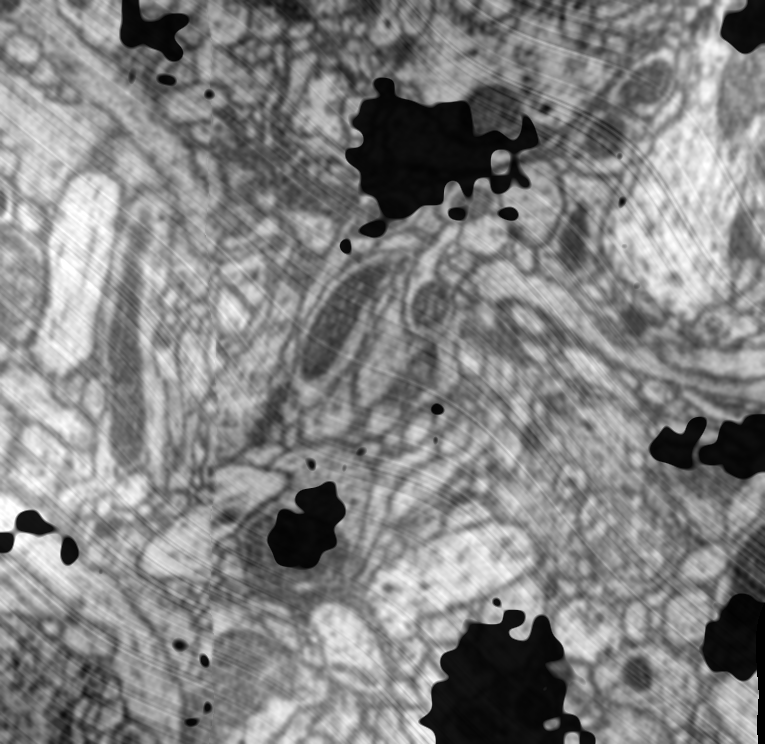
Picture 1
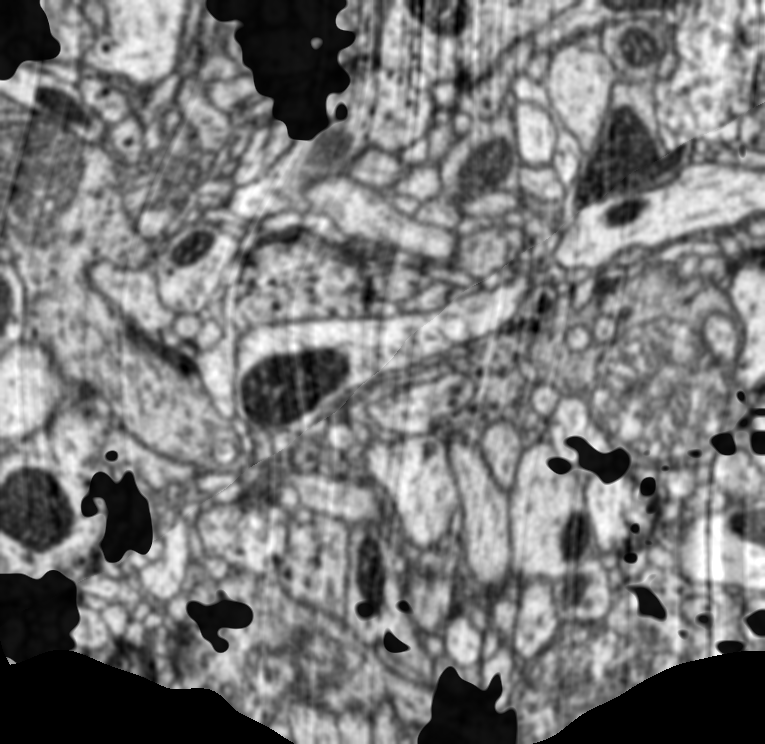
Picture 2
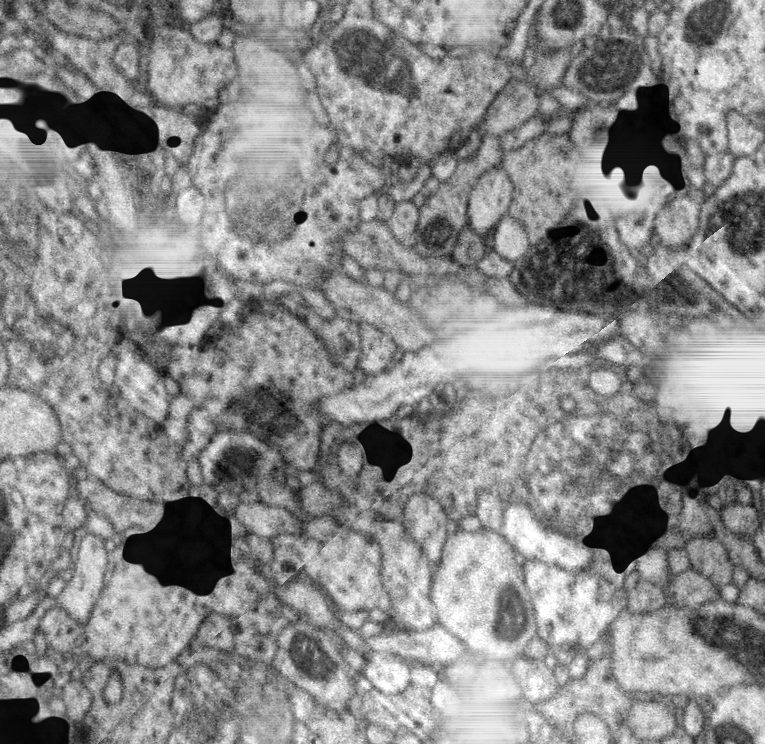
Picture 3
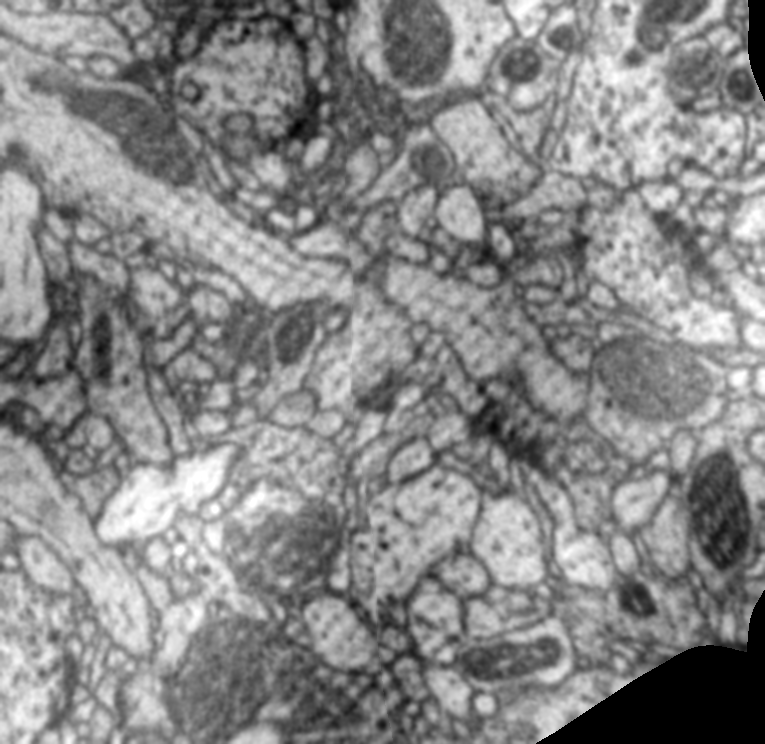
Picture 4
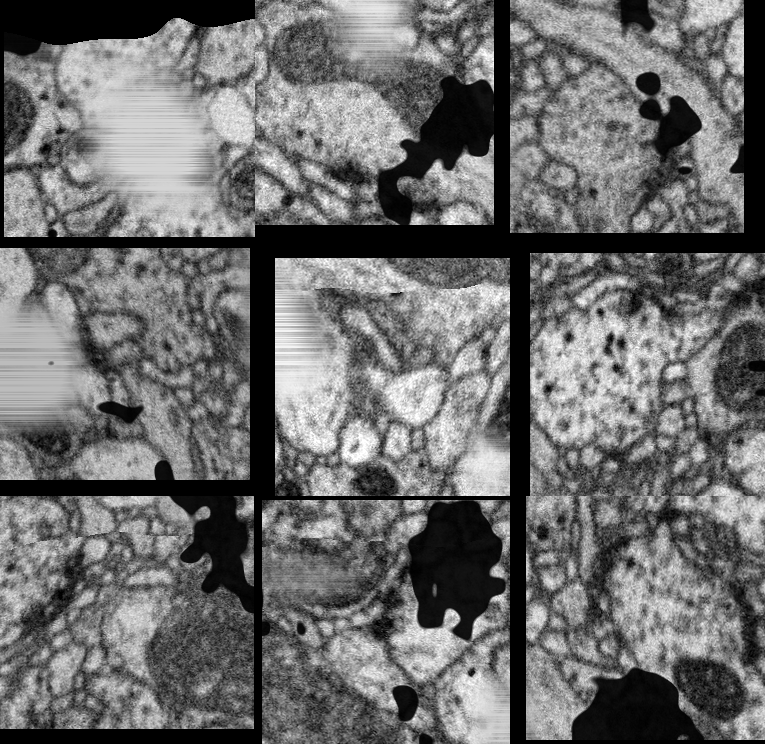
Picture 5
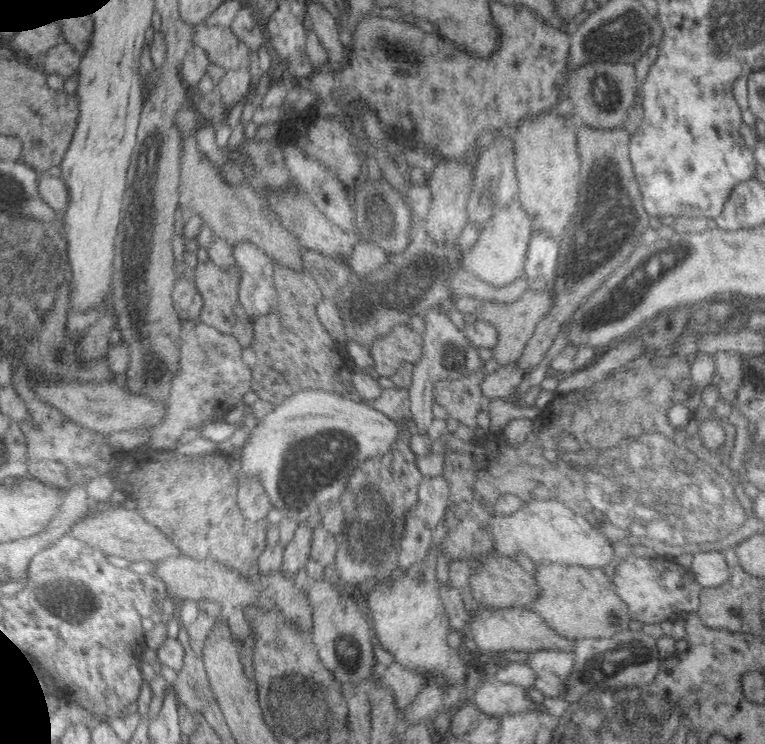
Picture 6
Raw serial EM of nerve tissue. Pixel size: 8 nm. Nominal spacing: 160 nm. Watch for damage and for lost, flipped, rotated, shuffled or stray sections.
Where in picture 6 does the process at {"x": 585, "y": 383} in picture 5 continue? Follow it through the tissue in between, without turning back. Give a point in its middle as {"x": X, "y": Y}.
{"x": 286, "y": 24}

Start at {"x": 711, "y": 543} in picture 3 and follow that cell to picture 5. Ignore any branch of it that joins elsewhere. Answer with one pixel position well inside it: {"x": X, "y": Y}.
{"x": 446, "y": 435}

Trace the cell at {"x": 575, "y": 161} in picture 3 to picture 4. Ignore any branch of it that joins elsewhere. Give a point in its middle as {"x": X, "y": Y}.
{"x": 495, "y": 171}

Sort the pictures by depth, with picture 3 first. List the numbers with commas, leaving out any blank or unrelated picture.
3, 2, 6, 1, 4, 5

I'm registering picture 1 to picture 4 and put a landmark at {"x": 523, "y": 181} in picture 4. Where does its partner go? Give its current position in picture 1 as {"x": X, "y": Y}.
{"x": 563, "y": 238}

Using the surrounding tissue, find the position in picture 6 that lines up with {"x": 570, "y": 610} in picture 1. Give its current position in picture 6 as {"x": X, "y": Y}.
{"x": 644, "y": 570}

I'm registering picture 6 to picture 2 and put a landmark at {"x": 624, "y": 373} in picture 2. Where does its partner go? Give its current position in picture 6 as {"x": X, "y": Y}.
{"x": 607, "y": 477}

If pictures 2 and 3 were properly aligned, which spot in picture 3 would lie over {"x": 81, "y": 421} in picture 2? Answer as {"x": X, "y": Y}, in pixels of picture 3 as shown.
{"x": 42, "y": 460}

